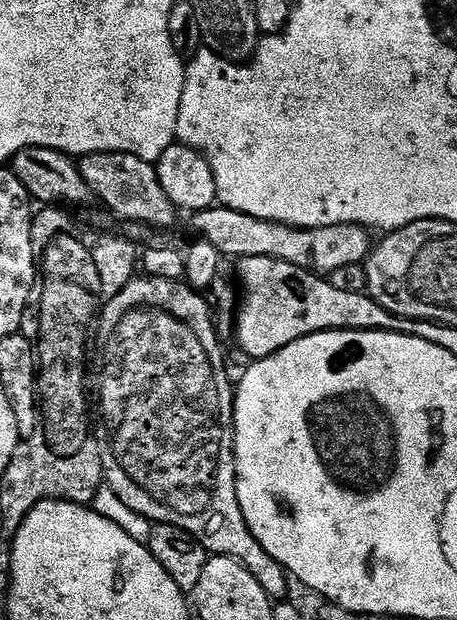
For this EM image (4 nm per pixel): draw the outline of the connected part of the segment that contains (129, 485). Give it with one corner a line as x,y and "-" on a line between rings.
148,275
134,276
114,297
105,302
100,314
97,329
97,346
95,352
101,357
101,395
95,399
97,413
101,418
97,421
95,436
97,438
97,450
101,452
101,471
104,484
131,511
143,515
151,523
159,525
174,525
183,531
187,531
195,538
205,550
210,554
219,557
230,557
238,561
263,587
263,591
271,599
285,599
289,595
290,578
287,576
285,568
251,535
247,523
243,519
243,511
239,507
237,498
237,468
235,467
235,455
233,454
233,402
235,400
235,389
229,385
229,377
225,374
225,361
221,358
221,345
219,334
215,328
214,318
211,316
211,305
205,301
200,292
194,291
189,285
178,281
168,281
165,278
151,277

